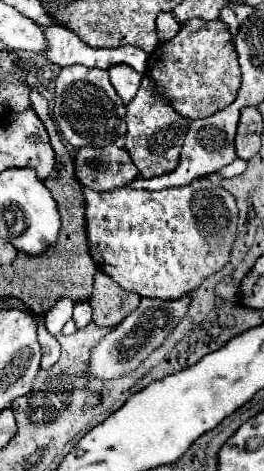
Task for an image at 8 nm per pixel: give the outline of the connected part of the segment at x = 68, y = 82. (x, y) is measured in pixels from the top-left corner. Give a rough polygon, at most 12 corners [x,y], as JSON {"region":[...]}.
{"region":[[73,64],[55,80],[55,118],[75,148],[125,134],[107,70]]}

